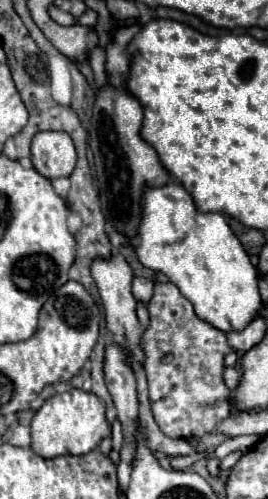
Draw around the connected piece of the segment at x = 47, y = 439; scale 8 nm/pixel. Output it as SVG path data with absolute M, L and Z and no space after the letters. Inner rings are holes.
M69 389L47 399L31 421L31 449L39 457L59 455L85 455L99 447L101 439L111 435L111 425L105 419L105 407L93 393Z

